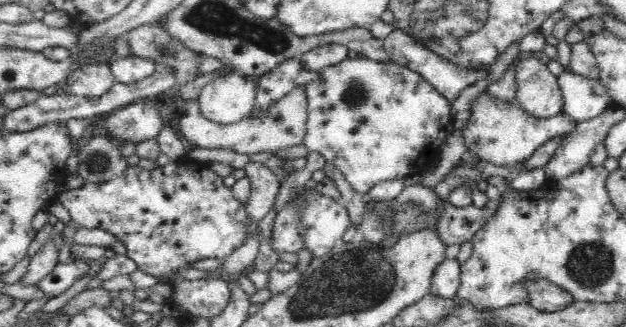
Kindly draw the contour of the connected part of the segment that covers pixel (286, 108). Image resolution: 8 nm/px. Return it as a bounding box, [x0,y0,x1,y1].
[167,86,307,154]

